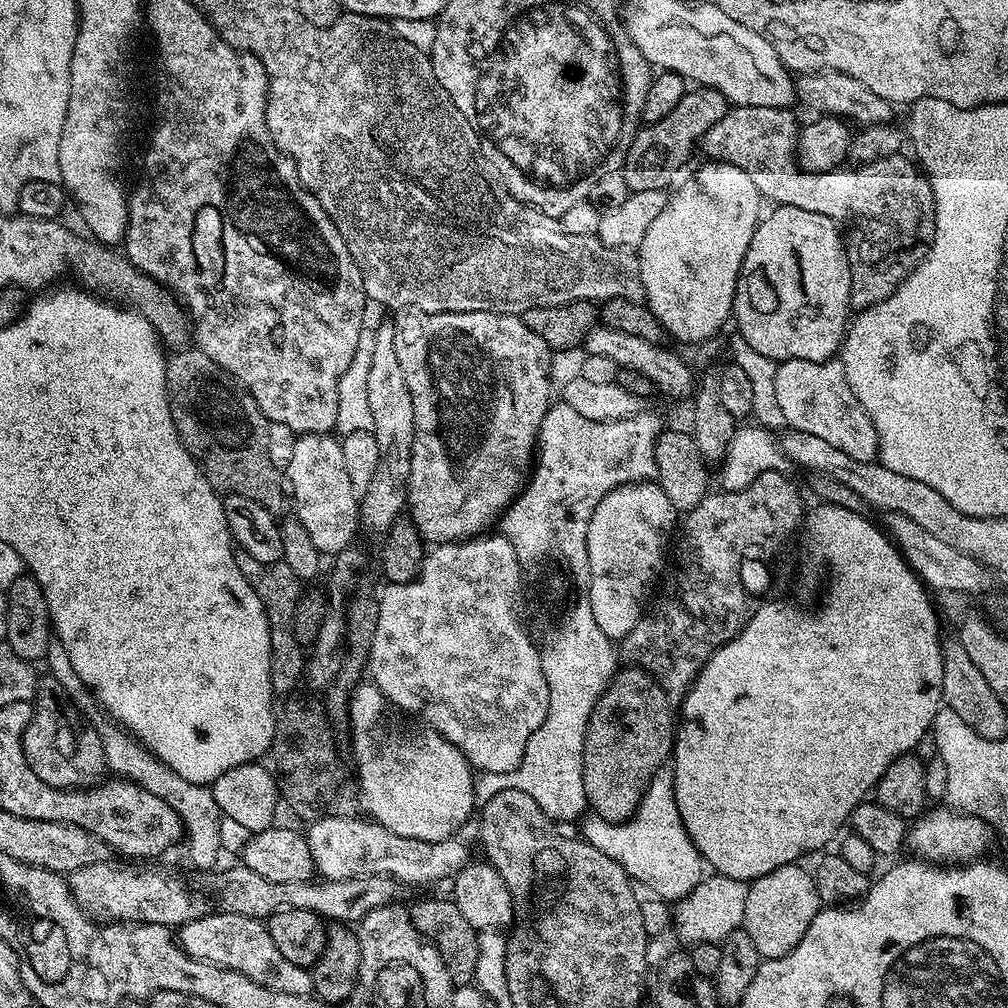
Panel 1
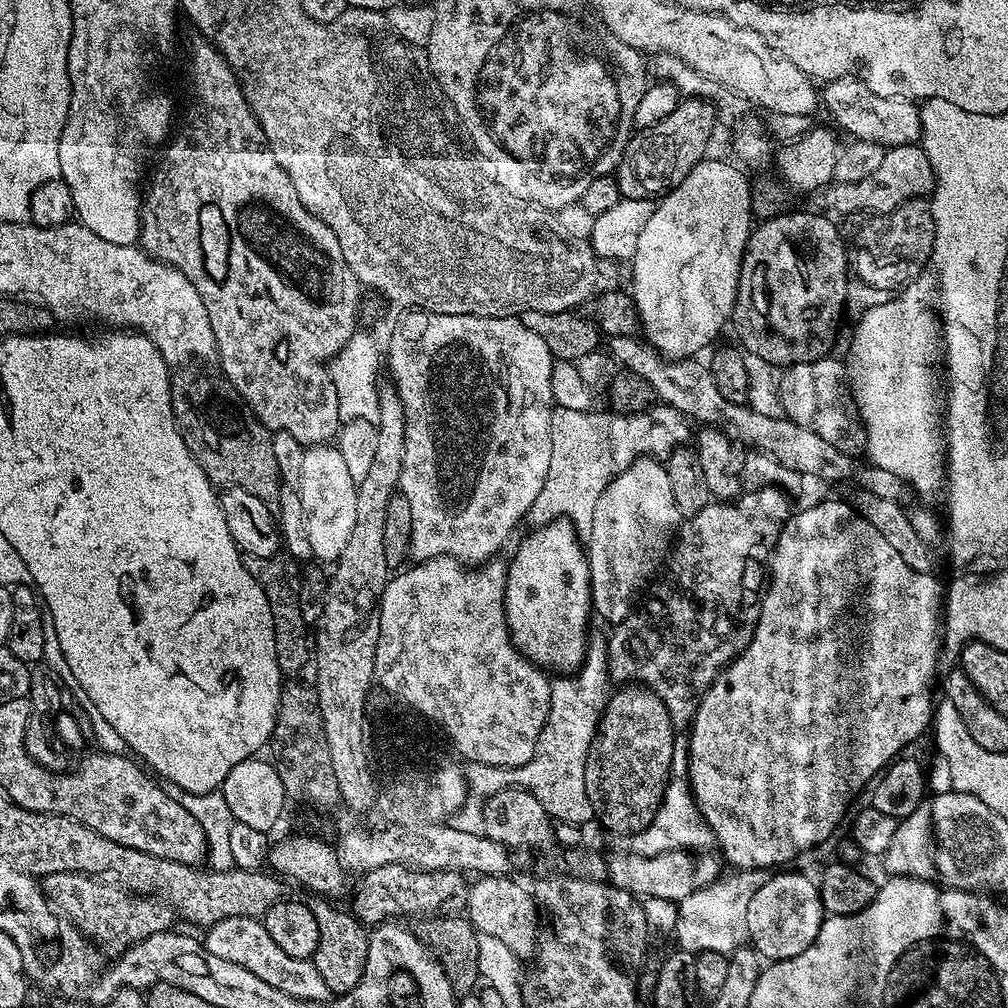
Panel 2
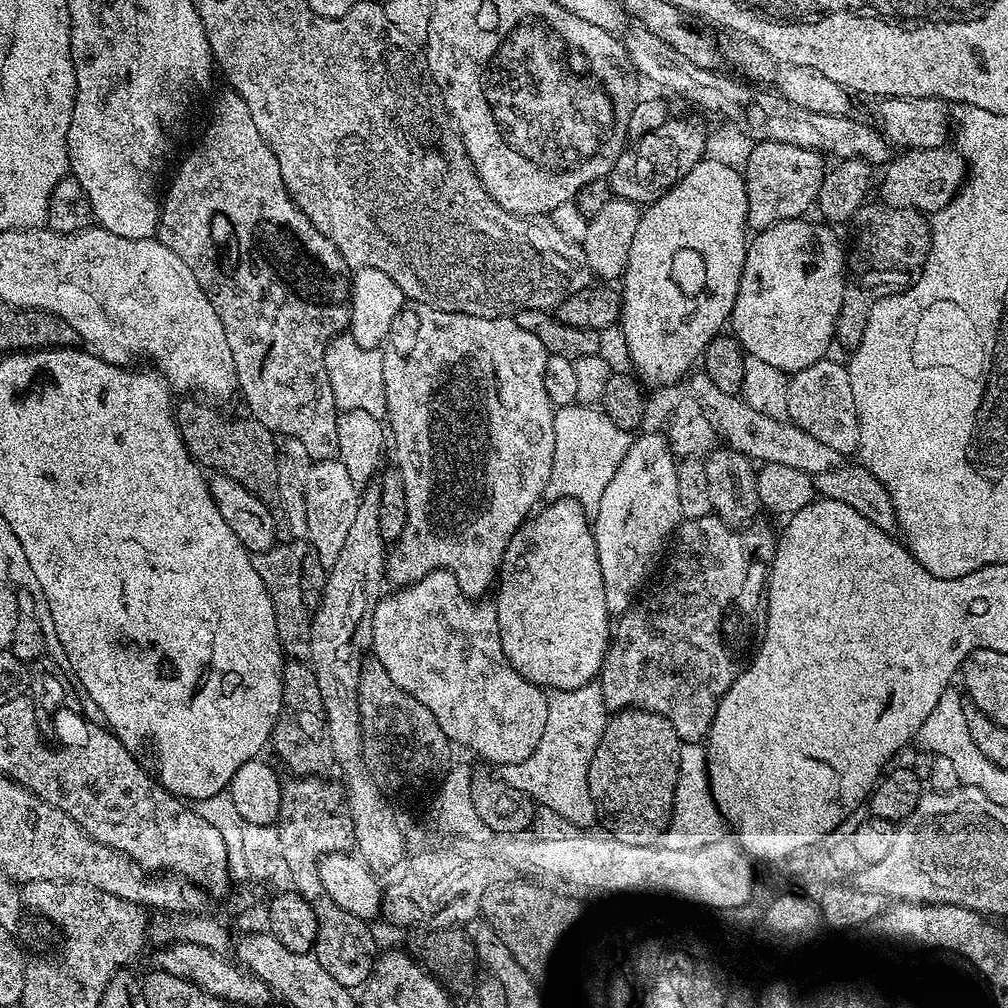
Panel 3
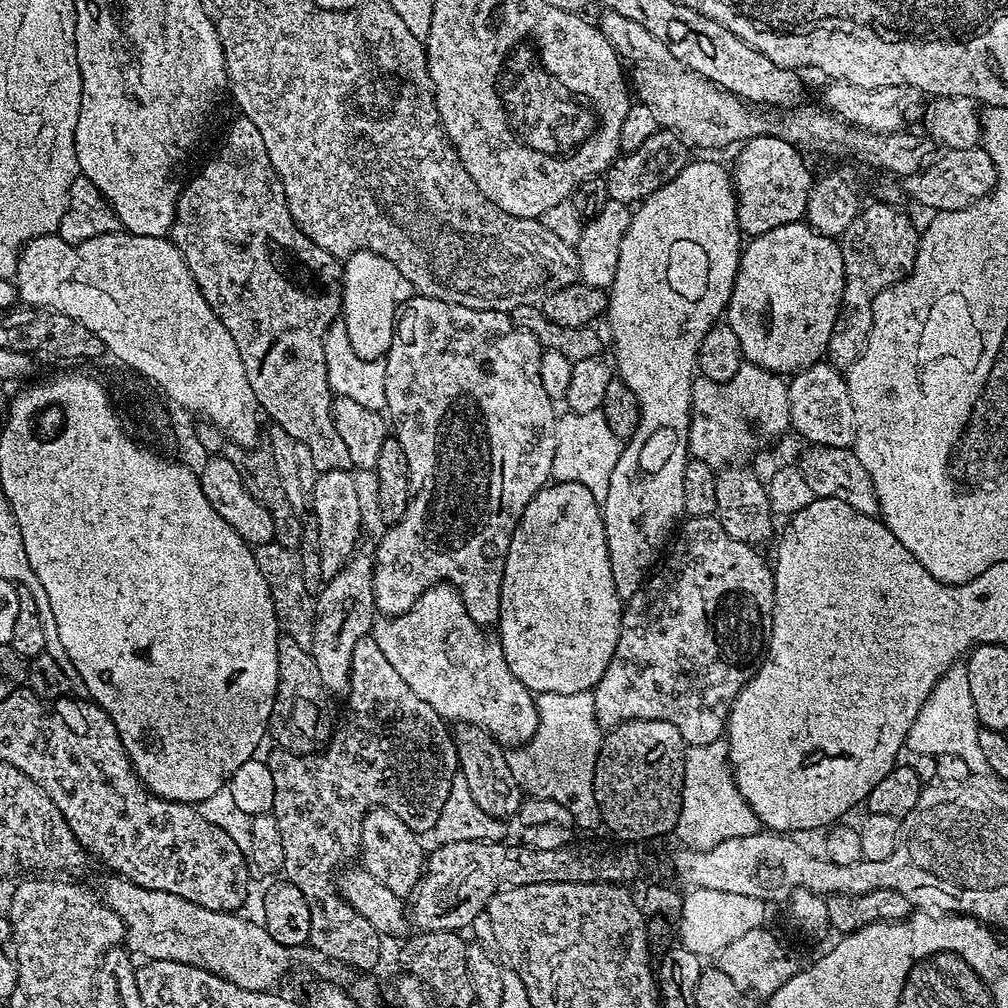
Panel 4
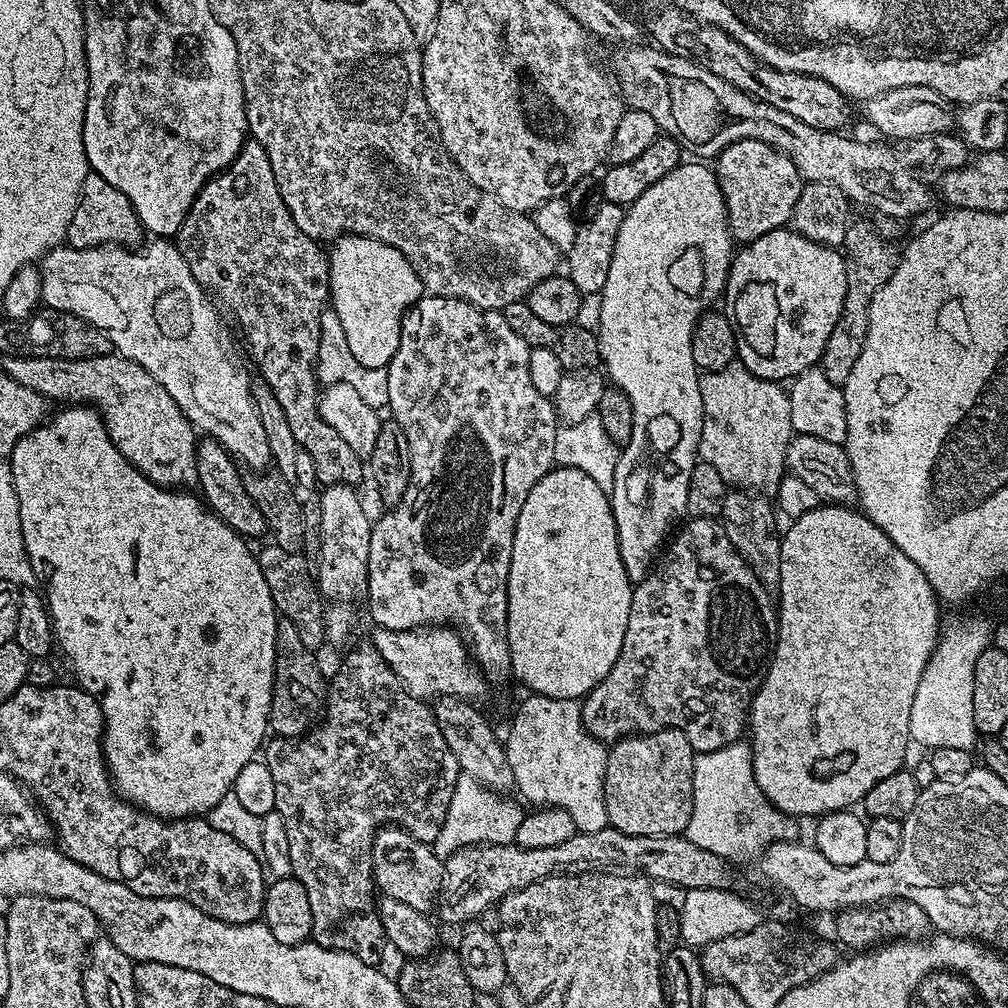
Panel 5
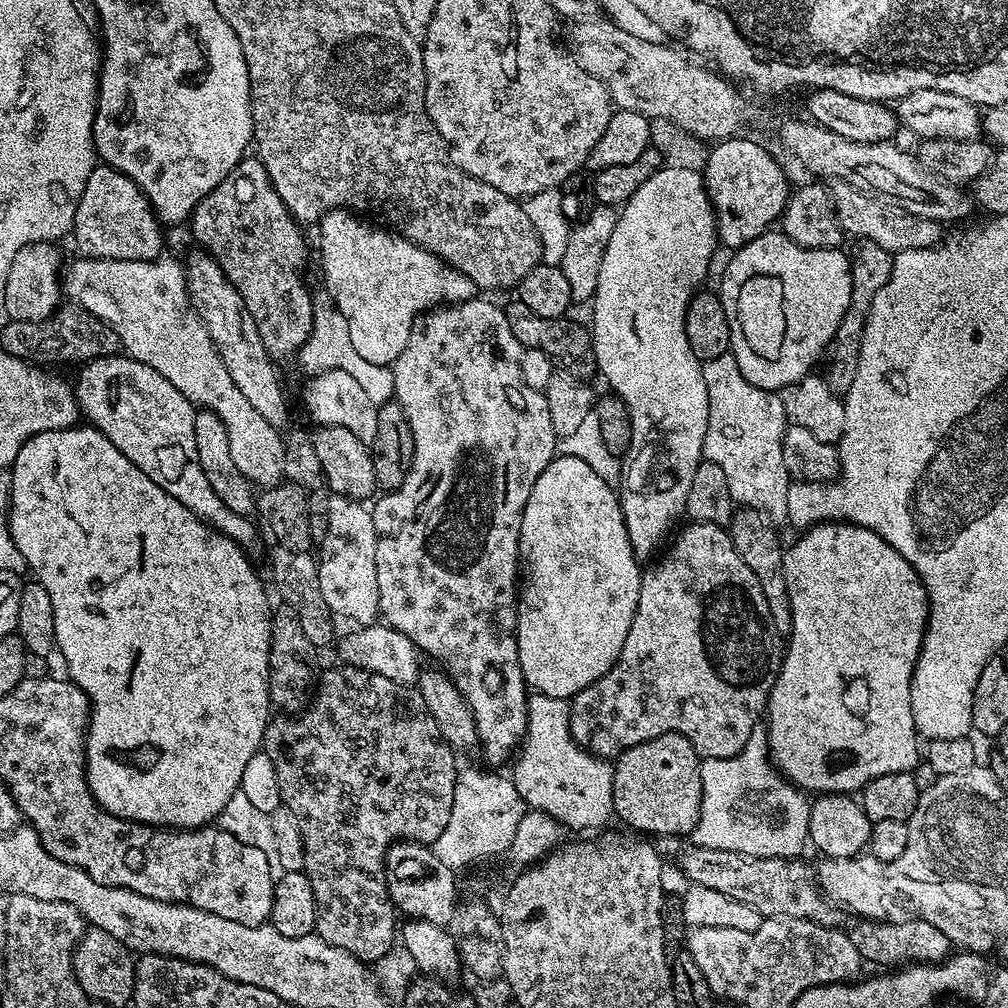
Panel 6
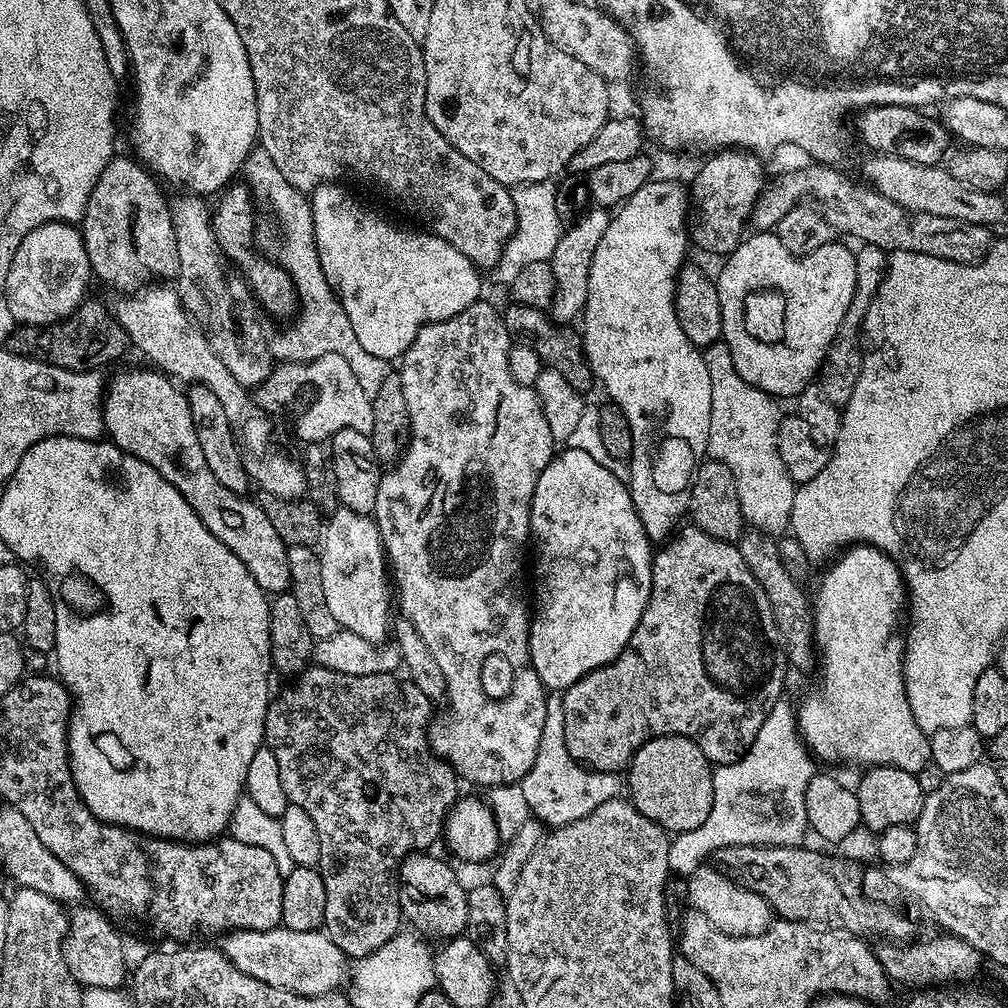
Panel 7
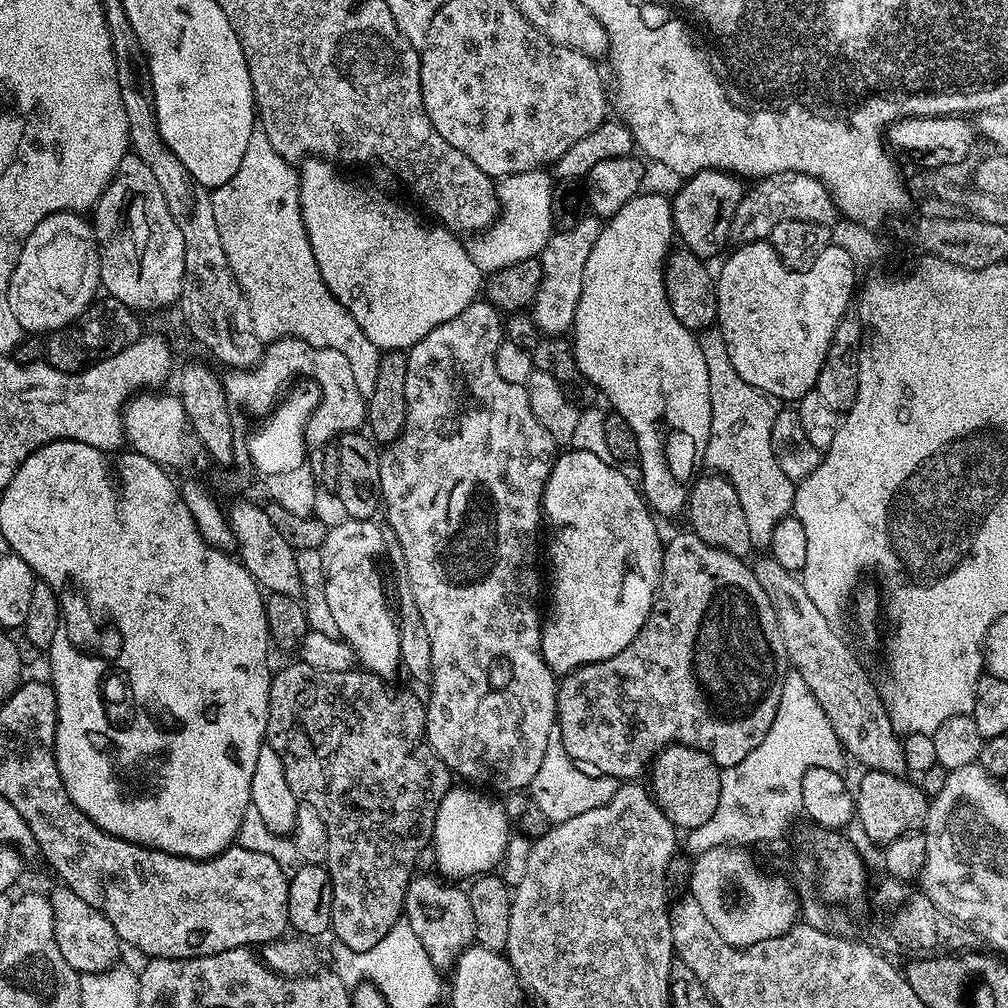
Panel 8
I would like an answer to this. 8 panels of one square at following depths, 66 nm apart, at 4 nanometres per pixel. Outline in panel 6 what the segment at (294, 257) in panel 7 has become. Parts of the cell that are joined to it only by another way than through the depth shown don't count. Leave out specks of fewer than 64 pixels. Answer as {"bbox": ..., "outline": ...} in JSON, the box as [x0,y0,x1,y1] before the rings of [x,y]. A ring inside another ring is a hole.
{"bbox":[298,290,394,406],"outline":[[[326,290],[313,291],[312,335],[300,347],[298,353],[299,360],[301,366],[308,371],[308,374],[319,374],[321,372],[329,372],[330,370],[346,370],[346,374],[354,377],[358,382],[358,386],[362,386],[362,390],[366,390],[367,396],[370,397],[370,402],[374,402],[377,406],[389,403],[393,399],[394,374],[392,373],[391,367],[387,364],[371,364],[370,362],[366,362],[366,358],[358,355],[358,350],[354,350],[354,342],[350,342],[350,326],[346,326],[346,318],[342,318],[342,310],[336,308],[335,302],[333,302],[330,294]]]}

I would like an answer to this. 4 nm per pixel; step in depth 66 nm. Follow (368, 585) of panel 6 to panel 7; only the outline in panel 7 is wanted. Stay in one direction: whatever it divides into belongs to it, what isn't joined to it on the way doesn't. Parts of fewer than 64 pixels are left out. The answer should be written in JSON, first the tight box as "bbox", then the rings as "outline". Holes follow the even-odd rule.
{"bbox":[318,506,390,642],"outline":[[[343,506],[337,509],[323,525],[322,543],[318,548],[322,566],[322,594],[326,594],[326,606],[330,606],[330,614],[334,614],[343,631],[353,632],[358,634],[358,638],[373,642],[387,641],[384,639],[390,636],[390,572],[386,567],[380,531],[371,515],[363,516]]]}

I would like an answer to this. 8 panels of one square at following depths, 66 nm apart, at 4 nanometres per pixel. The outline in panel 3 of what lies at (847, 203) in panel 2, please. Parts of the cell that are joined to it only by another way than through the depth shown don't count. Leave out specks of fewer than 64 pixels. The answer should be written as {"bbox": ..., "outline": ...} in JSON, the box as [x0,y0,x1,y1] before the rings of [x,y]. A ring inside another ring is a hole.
{"bbox":[879,146,966,214],"outline":[[[948,146],[901,151],[883,172],[879,199],[889,208],[916,208],[925,214],[934,214],[946,207],[964,187],[966,179],[963,156]]]}

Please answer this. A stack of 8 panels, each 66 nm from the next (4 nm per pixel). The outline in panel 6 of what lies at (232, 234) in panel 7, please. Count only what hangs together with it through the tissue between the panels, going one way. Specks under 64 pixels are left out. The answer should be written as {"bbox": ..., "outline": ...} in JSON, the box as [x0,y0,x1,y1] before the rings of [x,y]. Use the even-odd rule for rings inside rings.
{"bbox":[190,158,313,362],"outline":[[[259,158],[240,160],[238,166],[234,166],[234,170],[230,170],[230,174],[226,174],[226,178],[222,178],[222,182],[218,182],[218,186],[214,186],[206,198],[202,198],[202,202],[198,202],[190,217],[191,224],[192,236],[200,243],[197,245],[216,260],[226,278],[237,288],[268,355],[276,362],[281,362],[287,356],[295,357],[312,335],[313,289],[308,288],[304,281],[308,248],[300,233],[301,225],[282,202],[278,190],[274,190],[266,166]]]}

